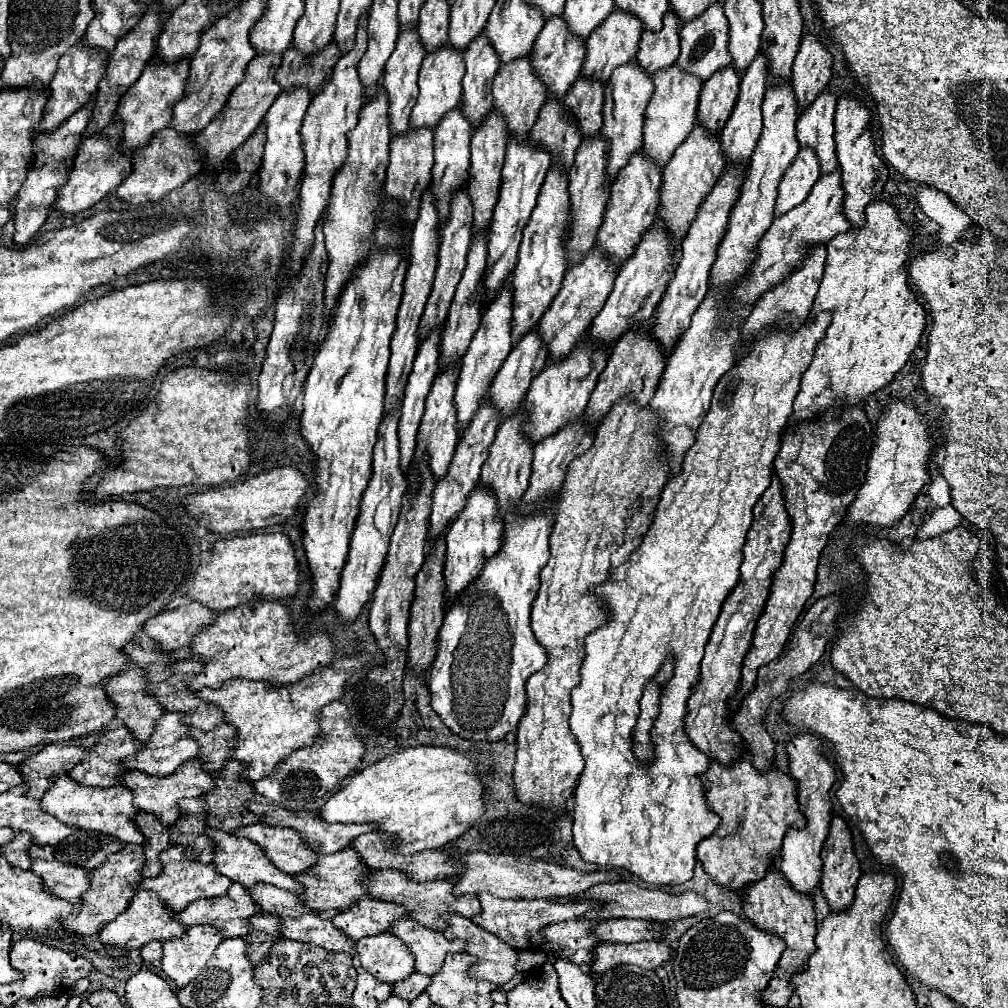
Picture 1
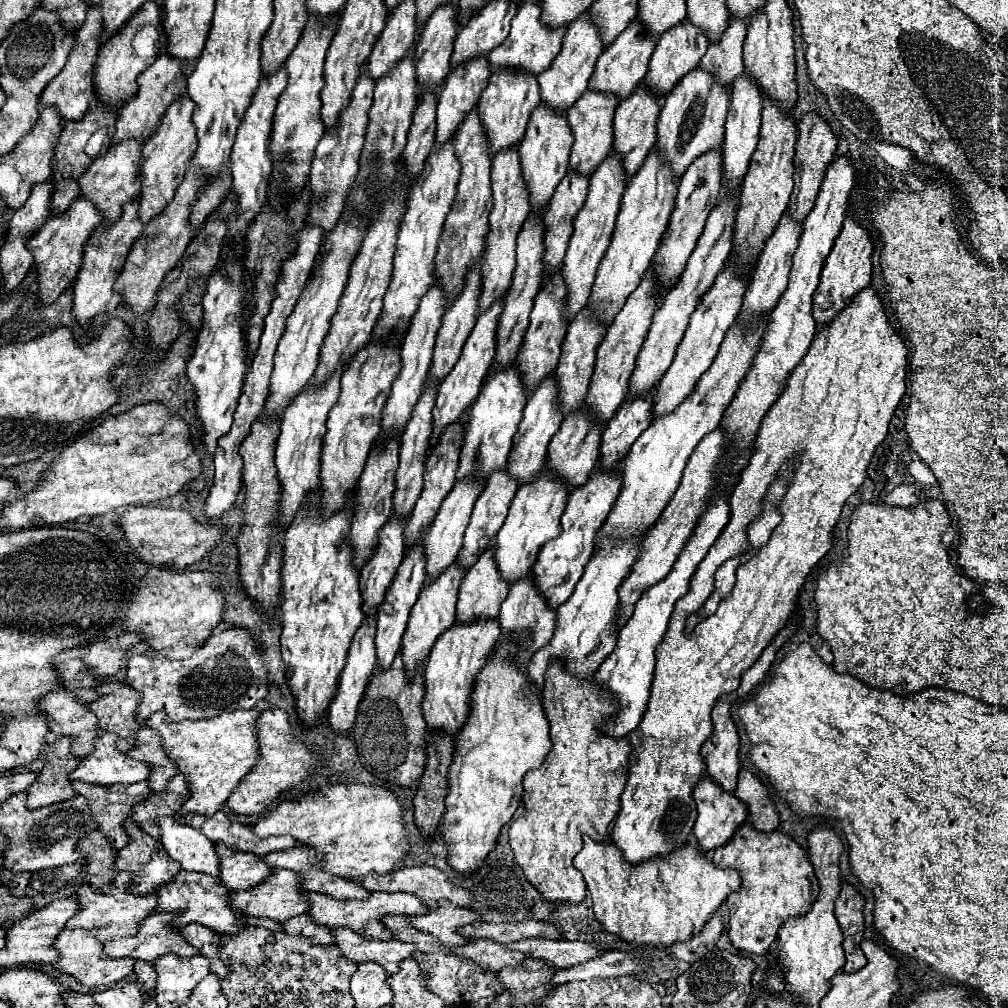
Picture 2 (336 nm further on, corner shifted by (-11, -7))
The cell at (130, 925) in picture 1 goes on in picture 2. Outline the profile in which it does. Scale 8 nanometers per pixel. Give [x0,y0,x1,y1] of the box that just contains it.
[52,929,134,987]

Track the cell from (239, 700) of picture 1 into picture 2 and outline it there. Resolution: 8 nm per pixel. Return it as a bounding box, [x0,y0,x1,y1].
[146,709,260,817]

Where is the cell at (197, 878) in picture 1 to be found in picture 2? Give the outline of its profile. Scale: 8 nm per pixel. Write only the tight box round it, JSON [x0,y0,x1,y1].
[66,875,156,941]

